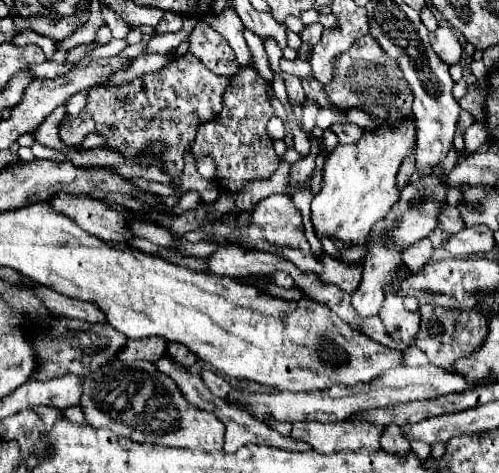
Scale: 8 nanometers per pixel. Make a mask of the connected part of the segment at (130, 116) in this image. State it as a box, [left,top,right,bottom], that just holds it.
[59,54,231,176]

